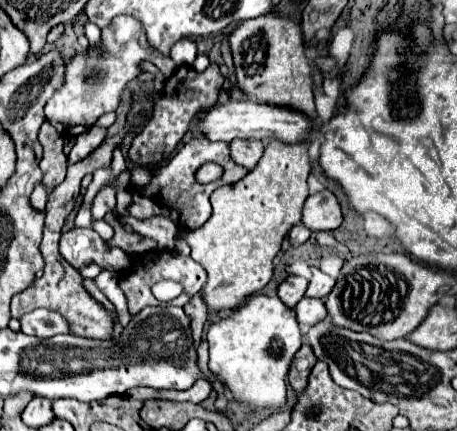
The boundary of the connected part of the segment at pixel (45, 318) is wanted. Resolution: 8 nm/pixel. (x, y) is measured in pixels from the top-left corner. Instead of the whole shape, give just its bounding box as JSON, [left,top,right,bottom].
[20,309,70,339]

